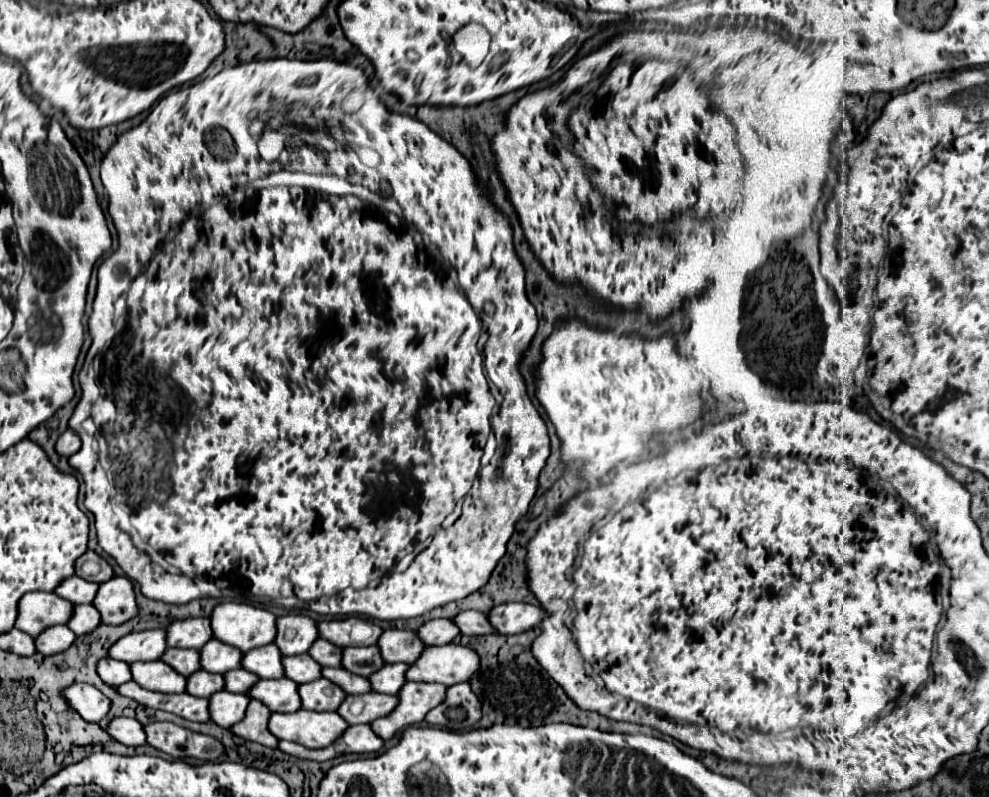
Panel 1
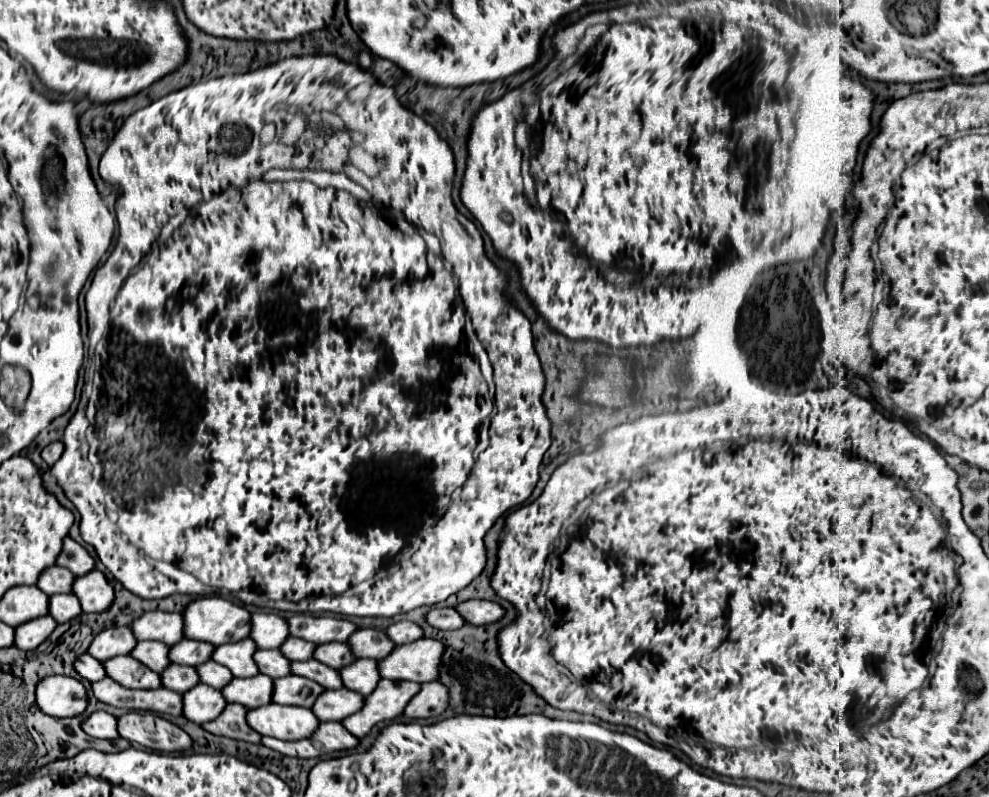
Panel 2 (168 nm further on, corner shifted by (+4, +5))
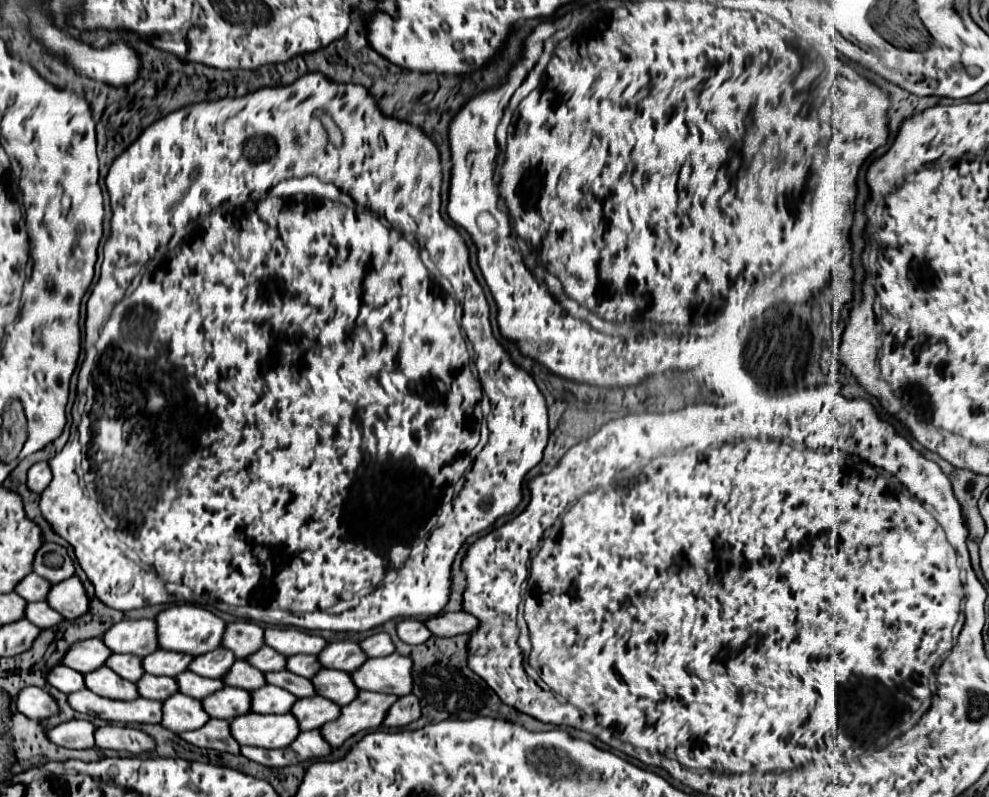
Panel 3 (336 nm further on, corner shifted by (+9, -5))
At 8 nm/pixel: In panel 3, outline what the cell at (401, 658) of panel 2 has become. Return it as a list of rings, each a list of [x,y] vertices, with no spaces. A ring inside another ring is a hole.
[[[391,654],[385,658],[369,658],[361,670],[353,672],[359,690],[407,696],[413,690],[413,660],[409,656]]]

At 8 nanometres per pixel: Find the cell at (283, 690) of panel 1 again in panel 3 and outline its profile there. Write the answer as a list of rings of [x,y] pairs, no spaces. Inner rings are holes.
[[[223,686],[217,694],[211,694],[203,700],[203,708],[211,718],[233,720],[251,712],[251,694],[243,688]]]

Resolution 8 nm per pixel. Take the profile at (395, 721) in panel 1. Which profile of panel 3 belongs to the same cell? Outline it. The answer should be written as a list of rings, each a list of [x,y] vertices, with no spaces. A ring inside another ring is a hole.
[[[359,692],[351,704],[341,708],[341,716],[335,722],[329,722],[321,728],[321,734],[333,748],[339,748],[353,734],[379,728],[395,700],[395,694]]]

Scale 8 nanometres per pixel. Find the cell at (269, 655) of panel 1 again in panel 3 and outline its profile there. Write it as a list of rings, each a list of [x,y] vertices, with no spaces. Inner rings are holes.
[[[221,648],[213,650],[213,654],[201,654],[201,658],[195,658],[191,670],[205,678],[223,678],[231,670],[235,660],[237,658],[231,650]]]

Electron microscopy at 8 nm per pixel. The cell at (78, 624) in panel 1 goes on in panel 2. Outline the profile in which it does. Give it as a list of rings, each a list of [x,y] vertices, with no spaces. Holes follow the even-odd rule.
[[[62,594],[62,596],[50,596],[50,616],[62,624],[72,620],[74,616],[82,614],[82,608],[78,604],[78,598],[74,594]]]

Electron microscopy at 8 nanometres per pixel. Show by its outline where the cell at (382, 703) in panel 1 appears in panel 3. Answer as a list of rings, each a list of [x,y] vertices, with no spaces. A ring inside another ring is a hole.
[[[311,696],[297,700],[293,706],[293,714],[299,720],[301,730],[315,730],[339,718],[341,708],[323,696]]]

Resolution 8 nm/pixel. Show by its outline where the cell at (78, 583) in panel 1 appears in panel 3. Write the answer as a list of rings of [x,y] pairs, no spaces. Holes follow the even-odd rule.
[[[29,574],[25,576],[19,584],[17,584],[17,594],[21,594],[27,602],[37,602],[37,600],[45,600],[47,594],[51,590],[51,582],[37,576],[37,574]]]

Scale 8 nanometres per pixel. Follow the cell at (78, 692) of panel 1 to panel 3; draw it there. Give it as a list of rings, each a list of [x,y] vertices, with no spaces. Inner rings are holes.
[[[29,686],[21,690],[21,696],[17,696],[17,710],[23,712],[27,718],[45,720],[59,714],[59,704],[43,688]]]

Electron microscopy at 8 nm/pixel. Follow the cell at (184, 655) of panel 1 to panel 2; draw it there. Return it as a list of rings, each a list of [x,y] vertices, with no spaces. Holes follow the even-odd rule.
[[[138,642],[134,646],[134,652],[130,652],[130,656],[134,656],[140,664],[144,664],[146,668],[150,668],[152,672],[162,672],[170,662],[168,662],[168,646],[166,644],[158,644],[158,642]]]

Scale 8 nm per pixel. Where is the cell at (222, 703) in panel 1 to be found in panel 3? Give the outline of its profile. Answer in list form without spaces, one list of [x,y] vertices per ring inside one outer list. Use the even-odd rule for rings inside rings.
[[[173,694],[173,698],[163,702],[163,726],[171,732],[187,732],[197,730],[209,722],[209,714],[205,712],[203,704],[187,694]]]

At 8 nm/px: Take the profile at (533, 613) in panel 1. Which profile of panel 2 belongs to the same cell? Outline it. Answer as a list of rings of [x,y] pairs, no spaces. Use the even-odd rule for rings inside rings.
[[[466,600],[462,604],[456,604],[454,608],[468,624],[474,626],[490,624],[504,616],[504,610],[496,602],[488,602],[488,600]]]

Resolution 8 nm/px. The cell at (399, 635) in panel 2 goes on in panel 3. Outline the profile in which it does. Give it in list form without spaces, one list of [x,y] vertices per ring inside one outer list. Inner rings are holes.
[[[377,632],[369,638],[365,638],[359,646],[365,650],[365,654],[369,654],[369,658],[389,656],[389,654],[395,652],[395,644],[393,644],[393,640],[389,638],[387,632]]]

